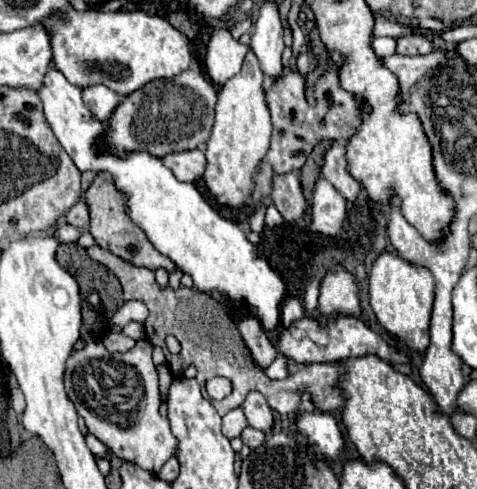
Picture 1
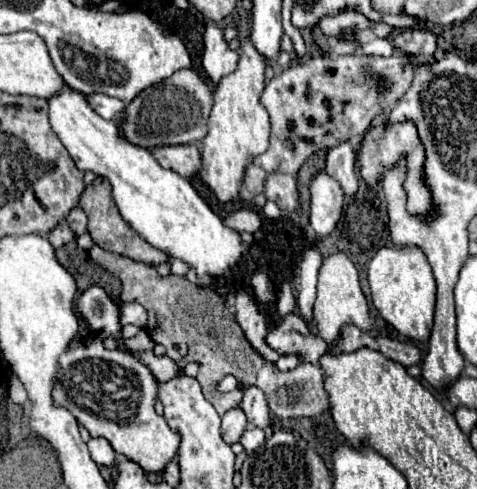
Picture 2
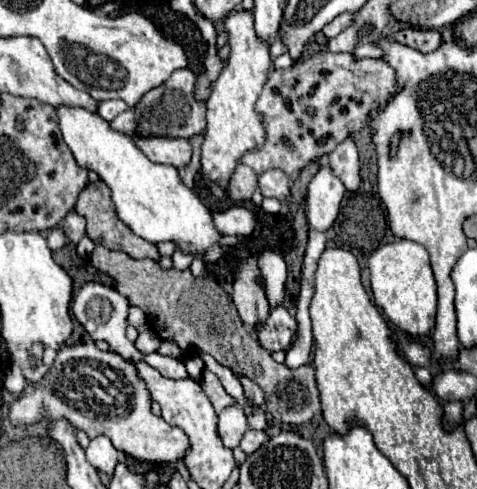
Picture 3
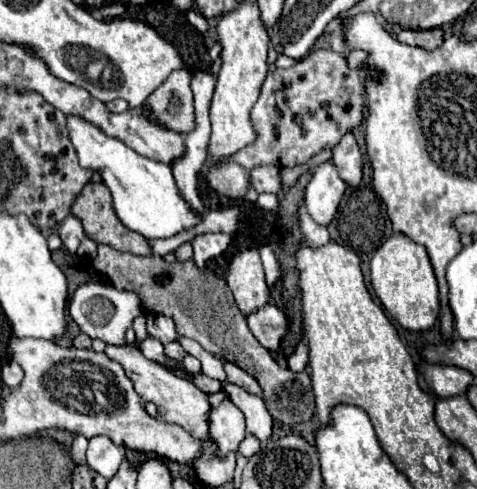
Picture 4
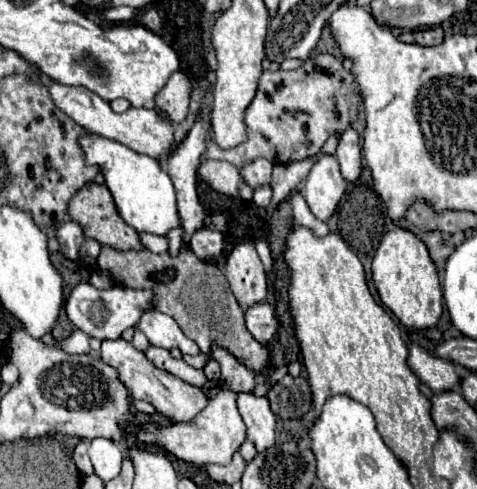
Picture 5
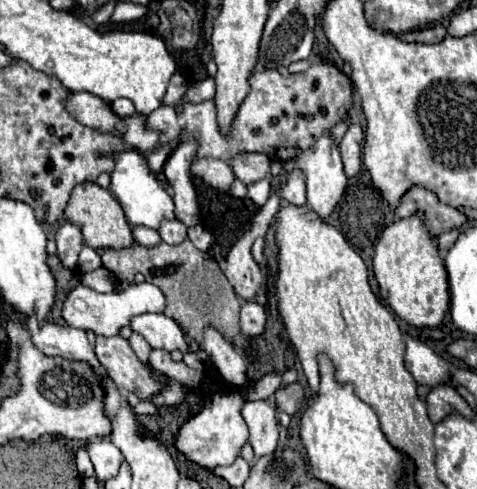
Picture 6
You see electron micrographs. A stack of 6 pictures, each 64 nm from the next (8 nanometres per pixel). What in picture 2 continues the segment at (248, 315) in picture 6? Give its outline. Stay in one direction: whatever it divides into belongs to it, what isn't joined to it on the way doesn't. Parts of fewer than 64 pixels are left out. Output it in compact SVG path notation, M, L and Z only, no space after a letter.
M286 314L284 318L274 318L264 340L270 348L274 348L282 356L298 354L302 362L312 364L316 364L318 358L330 350L320 336L310 334L310 328L298 314Z

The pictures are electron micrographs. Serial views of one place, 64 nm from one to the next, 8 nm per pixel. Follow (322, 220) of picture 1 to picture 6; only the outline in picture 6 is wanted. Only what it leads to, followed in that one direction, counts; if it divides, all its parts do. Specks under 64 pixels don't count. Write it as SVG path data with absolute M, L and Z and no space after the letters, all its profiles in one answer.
M326 130L320 136L320 140L316 140L316 144L308 152L302 152L296 158L296 166L306 176L308 204L310 204L310 208L316 210L322 218L328 218L330 212L334 210L334 206L338 204L338 200L342 198L342 194L345 194L348 188L348 178L344 174L344 168L342 168L342 158L340 158L338 146L332 142L332 134Z

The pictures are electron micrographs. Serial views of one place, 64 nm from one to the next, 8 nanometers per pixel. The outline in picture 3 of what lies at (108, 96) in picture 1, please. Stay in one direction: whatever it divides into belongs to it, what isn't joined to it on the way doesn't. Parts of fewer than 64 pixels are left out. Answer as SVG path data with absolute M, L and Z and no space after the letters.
M102 100L98 106L98 114L104 120L112 120L114 116L118 116L120 112L124 112L128 106L122 100Z

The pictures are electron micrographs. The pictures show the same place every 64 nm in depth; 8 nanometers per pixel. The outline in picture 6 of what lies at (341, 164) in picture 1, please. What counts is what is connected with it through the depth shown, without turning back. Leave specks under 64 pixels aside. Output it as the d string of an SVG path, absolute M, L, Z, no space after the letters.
M350 124L348 132L344 134L340 142L340 154L342 154L342 162L344 162L344 170L348 178L356 176L362 168L362 140L364 140L362 126Z

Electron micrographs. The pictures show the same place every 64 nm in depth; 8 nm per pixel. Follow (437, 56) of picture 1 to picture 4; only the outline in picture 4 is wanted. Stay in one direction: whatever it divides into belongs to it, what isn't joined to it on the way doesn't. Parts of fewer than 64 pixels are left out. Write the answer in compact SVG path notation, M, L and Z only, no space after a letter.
M312 50L296 66L288 70L276 68L274 72L266 76L262 90L260 90L260 98L256 100L250 112L252 126L256 128L256 140L248 144L246 148L242 148L240 152L232 154L228 160L248 170L260 164L274 164L278 168L290 168L290 166L306 162L308 158L312 158L326 146L330 148L336 146L348 130L352 130L354 126L362 122L362 110L366 106L366 90L362 86L362 78L368 74L372 72L366 68L356 68L356 70L348 68L346 58L332 50Z

